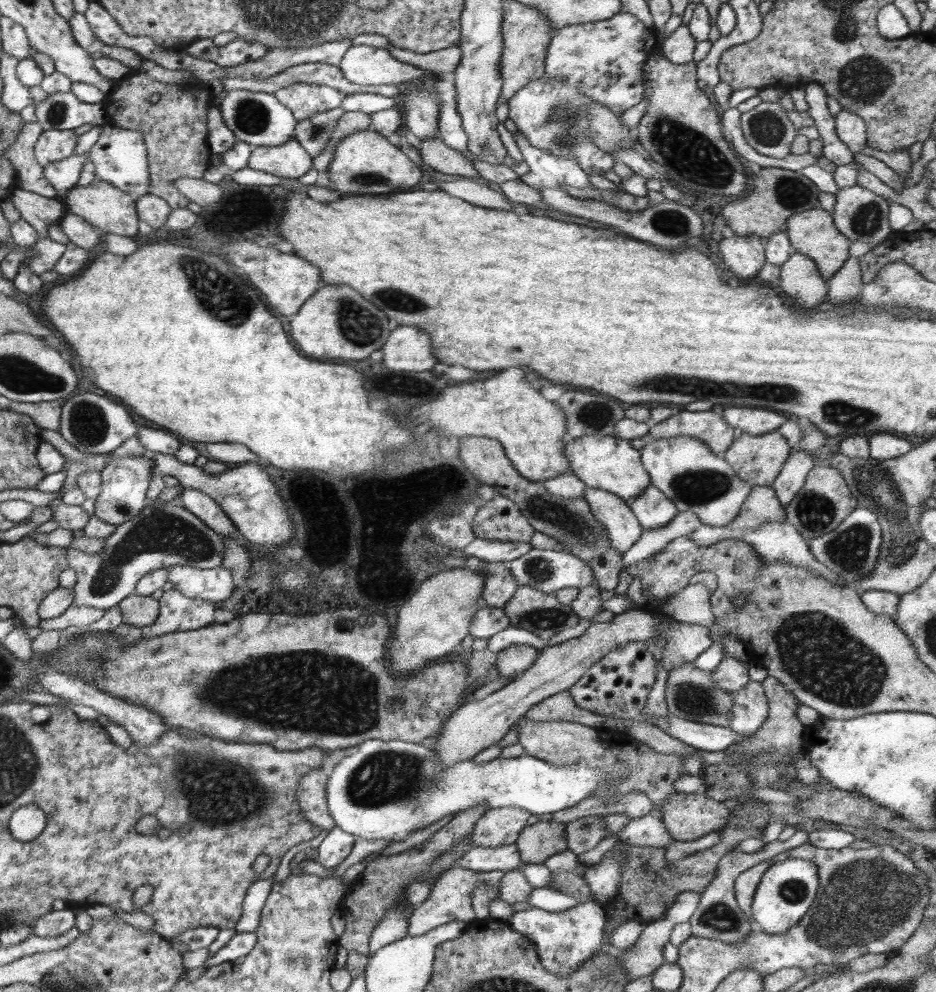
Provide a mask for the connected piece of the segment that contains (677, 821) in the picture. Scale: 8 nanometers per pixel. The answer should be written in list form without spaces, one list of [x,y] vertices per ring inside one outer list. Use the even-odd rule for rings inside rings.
[[[678,792],[666,797],[660,820],[674,840],[695,840],[709,832],[720,832],[729,814],[723,802],[704,792]]]

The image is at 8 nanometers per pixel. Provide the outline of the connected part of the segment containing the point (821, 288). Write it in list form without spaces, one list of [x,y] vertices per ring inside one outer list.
[[[794,251],[781,265],[779,277],[781,292],[804,308],[818,308],[827,295],[827,280],[819,272],[814,260]]]

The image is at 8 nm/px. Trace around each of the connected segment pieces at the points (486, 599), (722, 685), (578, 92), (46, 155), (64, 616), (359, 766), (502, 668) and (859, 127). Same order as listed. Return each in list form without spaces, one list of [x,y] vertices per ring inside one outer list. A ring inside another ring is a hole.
[[[480,560],[482,568],[477,572],[484,578],[484,589],[482,589],[482,603],[489,607],[504,608],[506,602],[512,598],[516,591],[517,582],[510,569],[503,562],[489,562]]]
[[[725,654],[720,664],[714,669],[712,679],[719,690],[733,694],[750,681],[748,666],[744,666],[744,662],[740,662],[738,658]]]
[[[618,12],[618,14],[610,17],[606,21],[590,21],[587,23],[582,23],[580,26],[568,26],[562,27],[558,29],[556,33],[553,35],[552,40],[550,40],[550,46],[548,46],[548,54],[546,54],[545,61],[545,76],[544,78],[538,78],[536,80],[532,80],[528,82],[528,84],[524,85],[524,87],[518,89],[514,96],[508,99],[509,104],[509,114],[508,118],[511,118],[518,129],[528,137],[528,141],[534,145],[534,147],[538,147],[540,149],[544,149],[544,151],[550,151],[550,153],[554,153],[556,155],[564,155],[564,157],[576,157],[578,159],[578,163],[580,163],[580,167],[584,169],[584,172],[590,176],[590,178],[600,175],[604,176],[604,171],[612,170],[614,165],[614,158],[610,156],[606,151],[599,149],[594,142],[592,142],[592,138],[590,138],[590,122],[588,122],[588,105],[590,103],[600,103],[606,107],[608,107],[614,114],[620,114],[624,109],[630,108],[635,104],[638,104],[643,100],[643,63],[646,62],[648,55],[652,53],[656,48],[660,48],[661,43],[659,42],[655,29],[654,28],[646,28],[644,23],[636,16],[632,14],[628,14],[628,12]]]
[[[50,129],[39,133],[34,156],[42,167],[64,160],[76,152],[78,134],[73,130]]]
[[[70,605],[60,616],[44,619],[41,628],[44,630],[64,630],[68,626],[75,626],[78,630],[96,622],[104,615],[104,609],[89,606]]]
[[[370,739],[366,741],[362,741],[361,744],[357,745],[358,752],[354,752],[354,754],[348,754],[348,756],[344,756],[336,766],[334,766],[334,770],[332,770],[332,775],[328,778],[327,786],[326,786],[326,800],[327,800],[327,808],[330,816],[335,821],[336,826],[340,827],[344,832],[348,834],[354,835],[356,838],[360,837],[364,840],[376,840],[378,838],[389,839],[389,842],[392,841],[401,841],[408,837],[408,835],[412,832],[416,832],[418,829],[424,828],[436,821],[440,821],[446,815],[455,816],[458,812],[463,812],[472,806],[487,806],[487,808],[522,808],[527,812],[530,812],[530,815],[543,815],[543,814],[551,814],[554,812],[558,812],[558,810],[565,810],[566,808],[571,808],[576,806],[578,802],[582,802],[582,800],[586,800],[586,798],[592,797],[592,794],[596,793],[598,790],[604,791],[607,790],[608,785],[618,785],[622,783],[632,772],[633,768],[629,766],[628,762],[621,762],[621,760],[617,760],[611,764],[611,766],[607,767],[607,770],[599,770],[598,767],[590,767],[590,766],[553,766],[549,764],[549,762],[545,762],[544,760],[539,760],[534,756],[521,755],[518,758],[508,758],[508,759],[500,759],[496,758],[491,762],[482,765],[476,765],[472,761],[465,761],[459,764],[456,764],[454,767],[448,768],[447,770],[443,770],[437,764],[437,757],[433,754],[433,750],[430,748],[426,748],[422,744],[414,744],[410,743],[410,741],[402,741],[398,740],[380,740],[380,739]]]
[[[508,645],[504,650],[497,652],[497,674],[509,679],[520,676],[538,658],[538,653],[540,651],[528,645]]]
[[[842,109],[835,116],[836,135],[848,145],[852,153],[862,152],[862,147],[868,144],[866,125],[862,117]]]

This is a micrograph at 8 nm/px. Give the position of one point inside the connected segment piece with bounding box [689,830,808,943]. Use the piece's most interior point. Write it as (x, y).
(718, 916)

